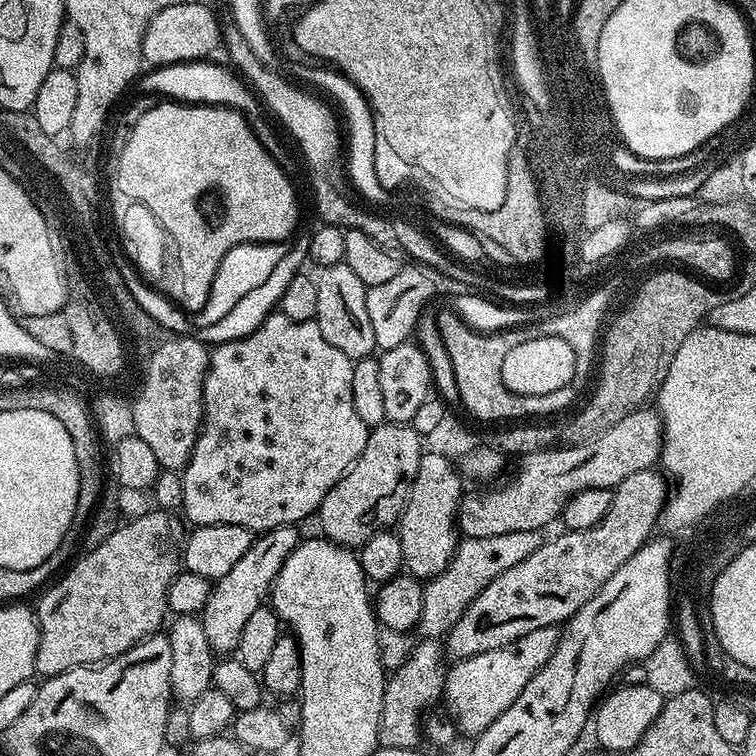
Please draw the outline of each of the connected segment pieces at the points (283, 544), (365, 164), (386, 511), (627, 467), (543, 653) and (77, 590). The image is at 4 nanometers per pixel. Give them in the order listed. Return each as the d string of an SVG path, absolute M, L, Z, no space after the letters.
M295 524L271 528L269 532L261 532L253 539L250 550L242 554L242 559L230 569L227 574L222 574L220 580L215 581L210 590L210 598L206 598L204 611L199 613L198 619L202 622L202 630L206 630L206 642L210 642L213 653L232 654L238 646L238 638L242 638L242 630L246 627L246 621L254 610L258 610L269 599L270 589L276 581L277 574L282 570L286 558L296 549L302 539L301 529Z
M294 64L289 75L298 82L304 83L313 89L320 88L326 92L337 104L336 108L344 125L344 168L353 186L368 200L382 201L386 196L384 180L377 174L375 164L375 132L376 121L372 108L364 96L364 92L343 73L332 68L313 64Z
M385 422L369 431L362 454L348 473L322 498L318 513L320 528L327 539L343 548L359 550L375 532L391 529L408 501L408 489L418 474L422 436L407 424Z
M645 406L626 414L622 422L614 422L614 426L586 444L545 447L521 455L516 473L505 484L480 486L477 492L465 491L460 498L459 531L465 537L474 538L518 531L540 532L563 513L566 502L574 498L574 494L591 488L617 488L622 478L652 468L659 461L662 445L664 426L660 423L660 413Z
M559 627L533 630L498 650L486 650L486 654L455 661L447 669L442 700L448 703L447 715L457 729L463 735L465 732L468 738L475 738L490 726L490 722L510 710L510 706L514 706L514 698L526 690L526 682L530 682L530 678L534 678L534 674L538 674L554 654L560 633Z
M165 510L147 512L142 514L142 518L134 518L121 525L101 544L94 545L80 561L76 560L52 584L57 583L41 598L40 605L35 605L36 623L40 625L36 672L42 674L41 677L57 676L72 668L86 668L102 664L105 660L113 660L138 642L157 635L165 627L164 616L168 612L166 594L170 582L182 568L185 525L179 515Z

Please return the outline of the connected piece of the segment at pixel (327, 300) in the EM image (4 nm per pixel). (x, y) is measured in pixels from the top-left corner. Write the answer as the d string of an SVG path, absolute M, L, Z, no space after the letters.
M344 263L335 264L329 268L320 268L316 276L318 286L318 310L316 325L322 330L322 338L330 342L337 350L342 350L352 361L358 361L363 356L373 355L377 351L374 342L374 326L370 326L370 313L366 310L366 294L362 278L350 270Z

